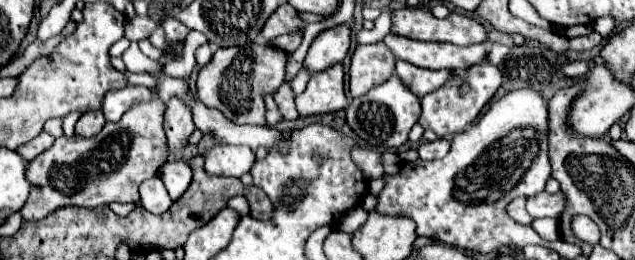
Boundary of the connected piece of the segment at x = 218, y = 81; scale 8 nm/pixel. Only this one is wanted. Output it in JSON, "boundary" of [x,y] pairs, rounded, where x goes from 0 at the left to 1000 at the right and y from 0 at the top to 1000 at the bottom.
{"boundary":[[[386,173],[370,188],[345,188],[335,227],[313,273],[310,296],[310,373],[326,404],[345,419],[354,450],[370,473],[414,481],[417,473],[417,404],[414,365],[430,358],[449,288],[452,212],[427,188],[424,173]]]}

